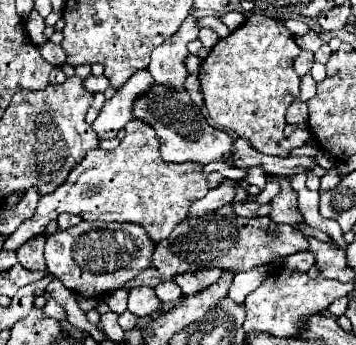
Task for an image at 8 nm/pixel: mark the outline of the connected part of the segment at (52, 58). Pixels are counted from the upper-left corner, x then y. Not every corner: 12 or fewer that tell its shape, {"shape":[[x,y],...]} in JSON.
{"shape":[[51,41],[39,45],[39,53],[51,65],[63,63],[61,45]]}

